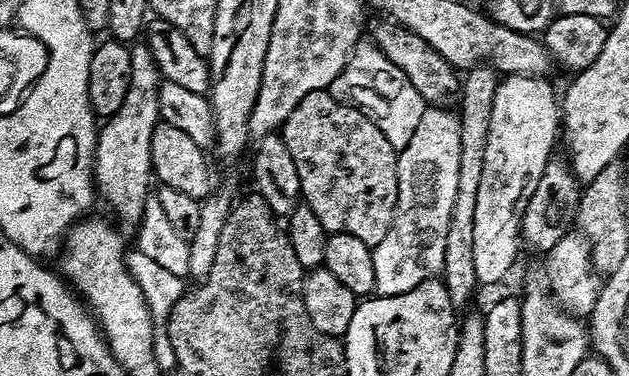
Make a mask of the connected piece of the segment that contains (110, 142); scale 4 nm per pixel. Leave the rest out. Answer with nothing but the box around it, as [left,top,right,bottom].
[93,42,163,225]

